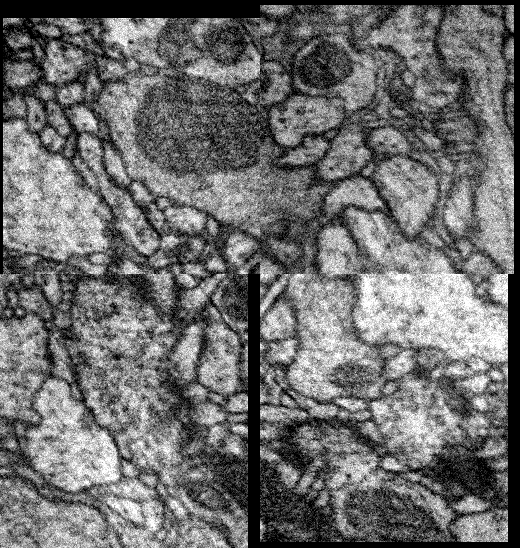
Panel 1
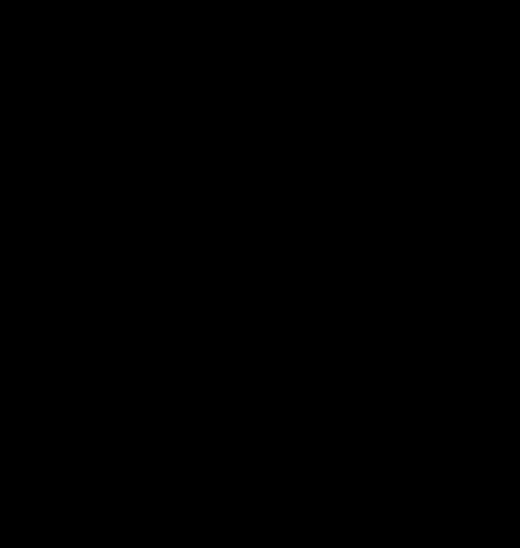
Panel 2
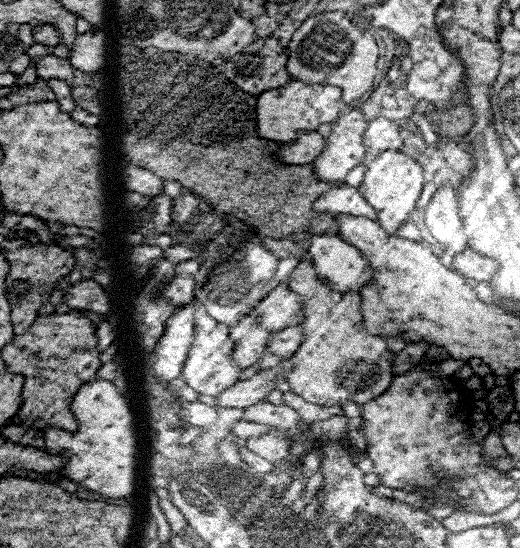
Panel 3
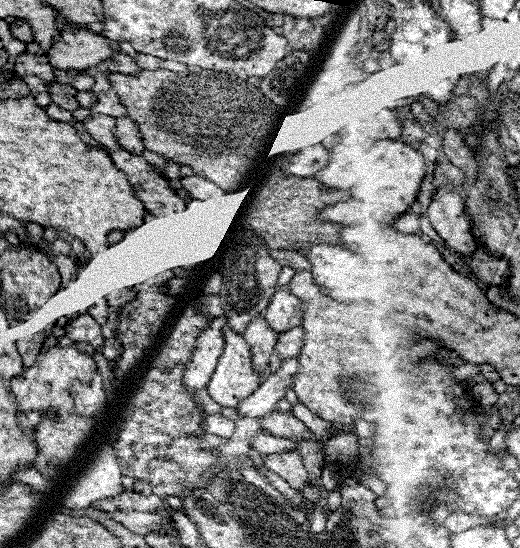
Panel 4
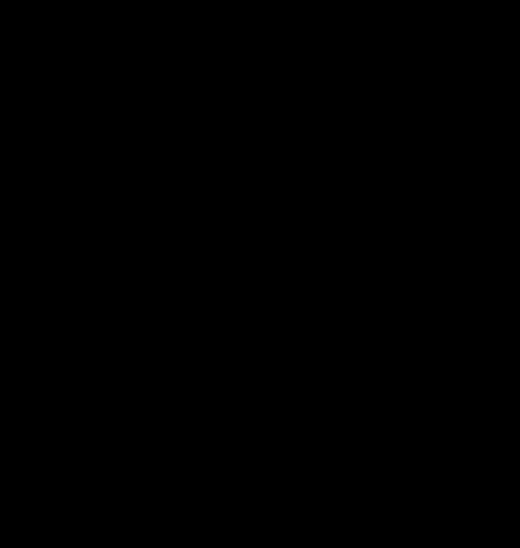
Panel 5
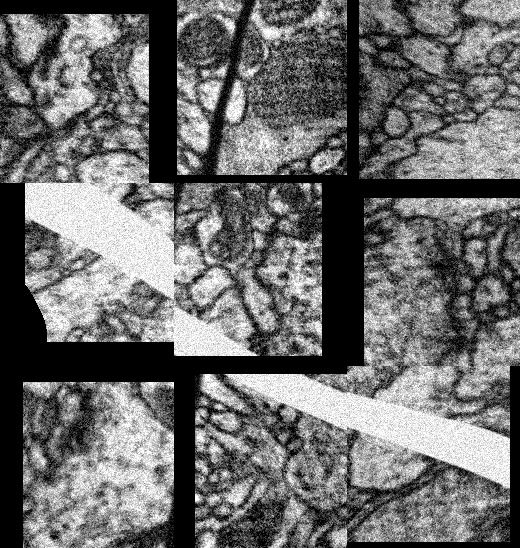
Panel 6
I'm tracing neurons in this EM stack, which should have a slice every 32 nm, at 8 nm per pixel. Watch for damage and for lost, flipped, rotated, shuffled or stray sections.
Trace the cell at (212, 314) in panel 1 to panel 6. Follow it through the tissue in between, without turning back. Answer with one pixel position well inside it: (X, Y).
(223, 322)

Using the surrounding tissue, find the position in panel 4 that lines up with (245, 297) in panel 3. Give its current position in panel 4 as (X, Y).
(255, 305)

